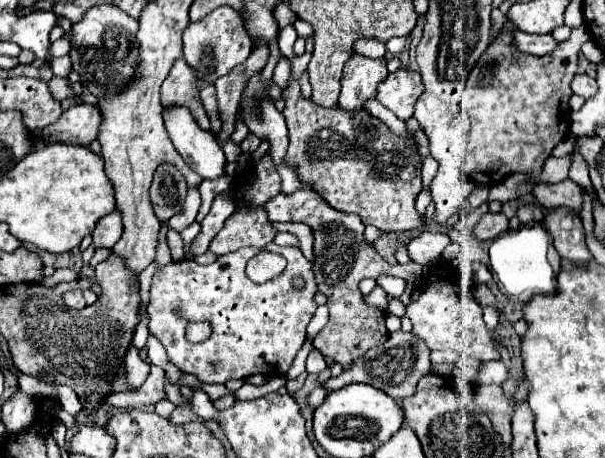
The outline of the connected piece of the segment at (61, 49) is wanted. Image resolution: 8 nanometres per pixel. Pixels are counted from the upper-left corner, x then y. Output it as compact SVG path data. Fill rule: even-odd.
M62 36L60 40L50 44L50 58L58 58L58 56L66 56L68 54L68 36Z

